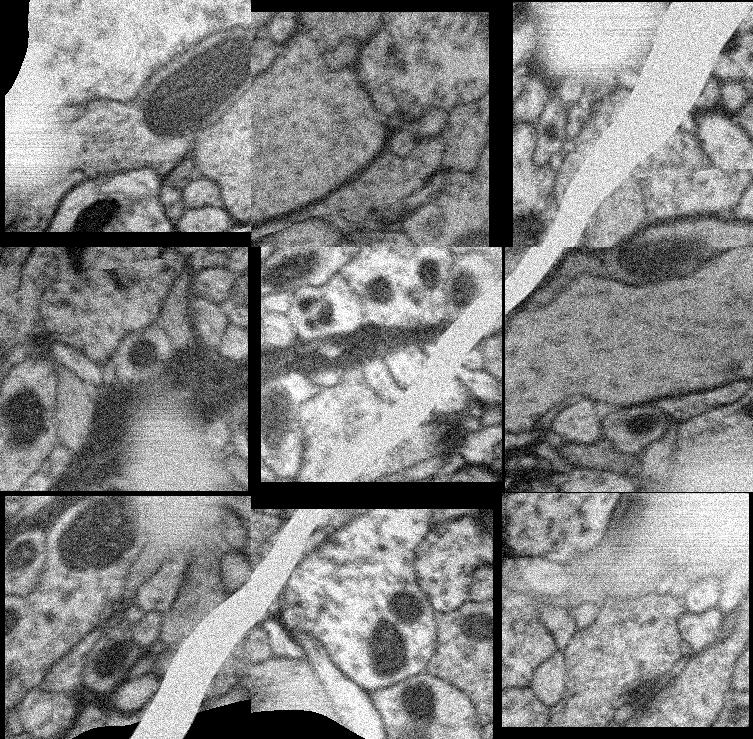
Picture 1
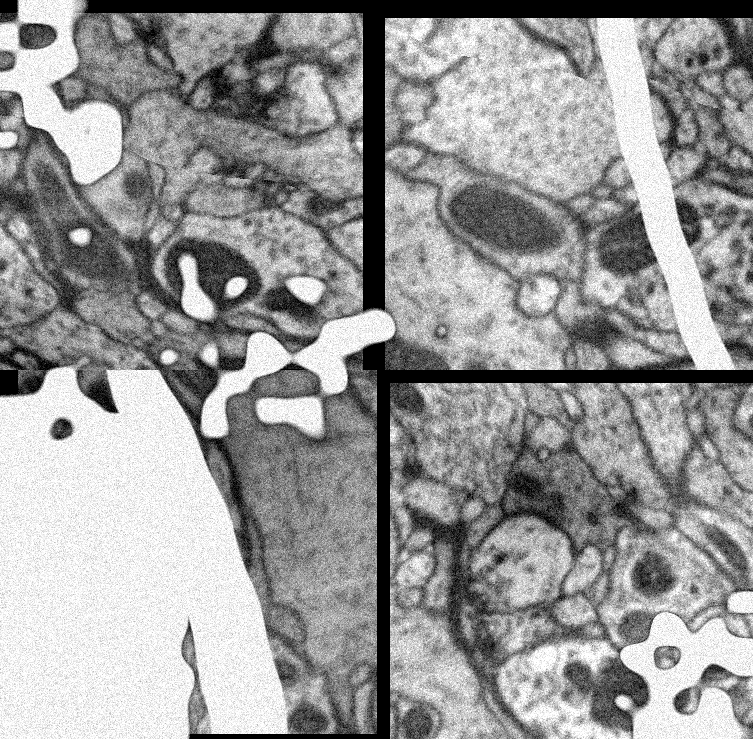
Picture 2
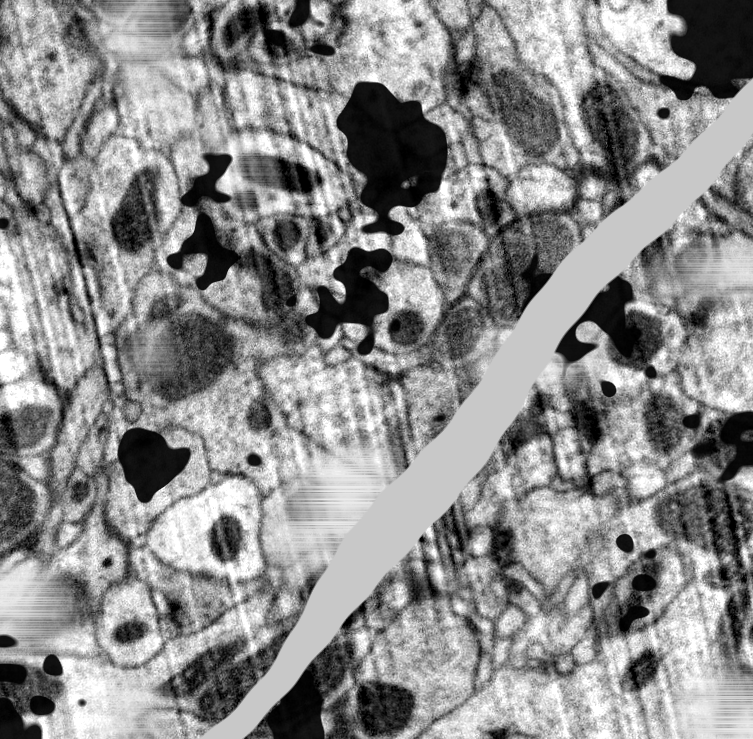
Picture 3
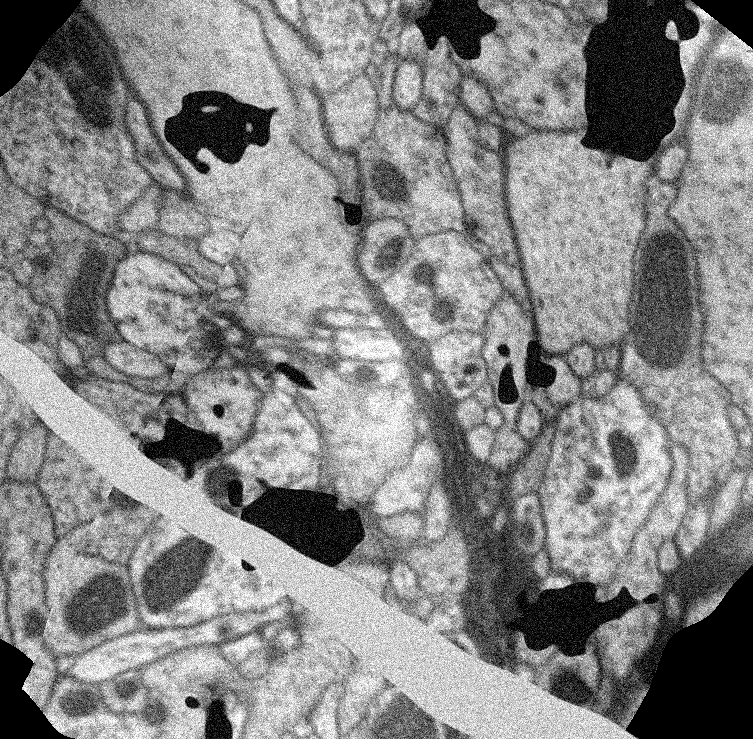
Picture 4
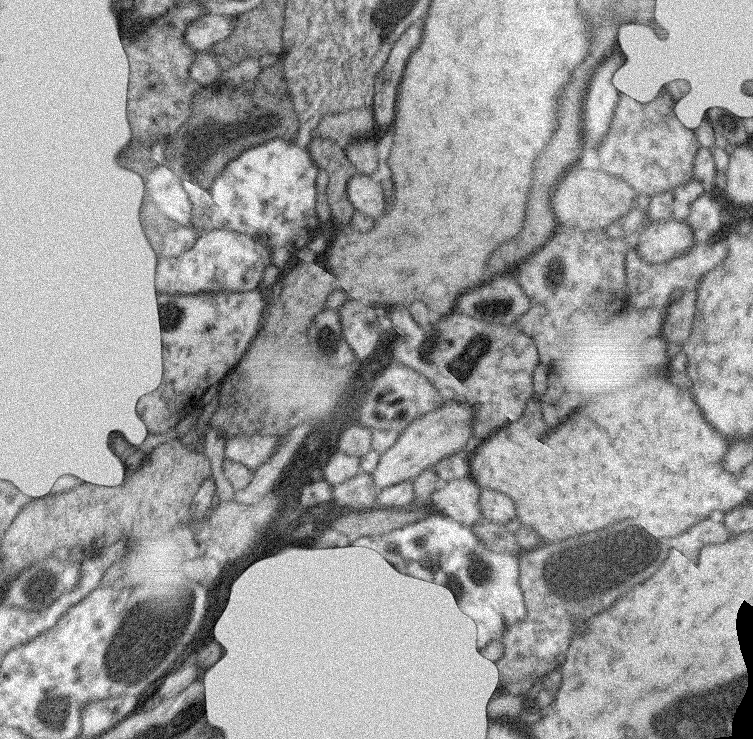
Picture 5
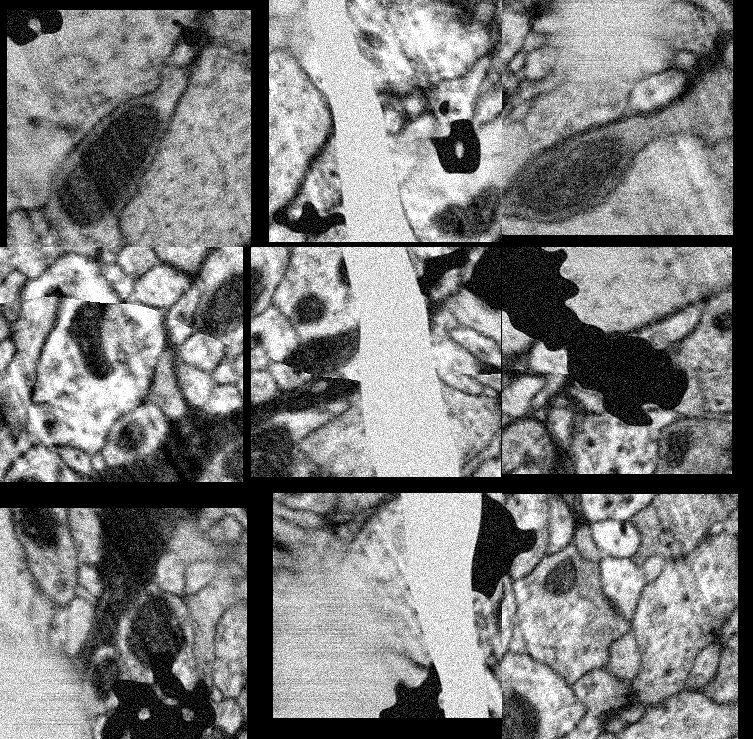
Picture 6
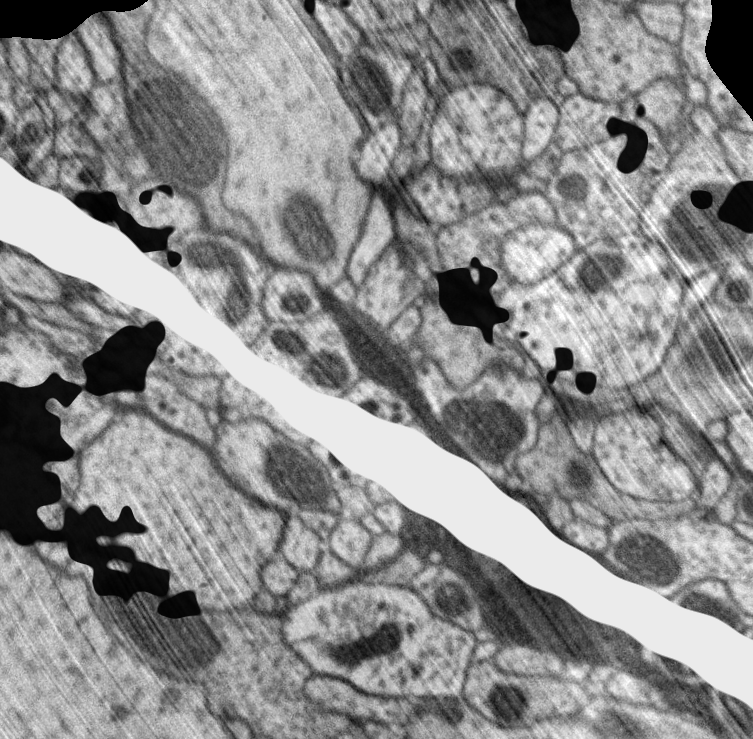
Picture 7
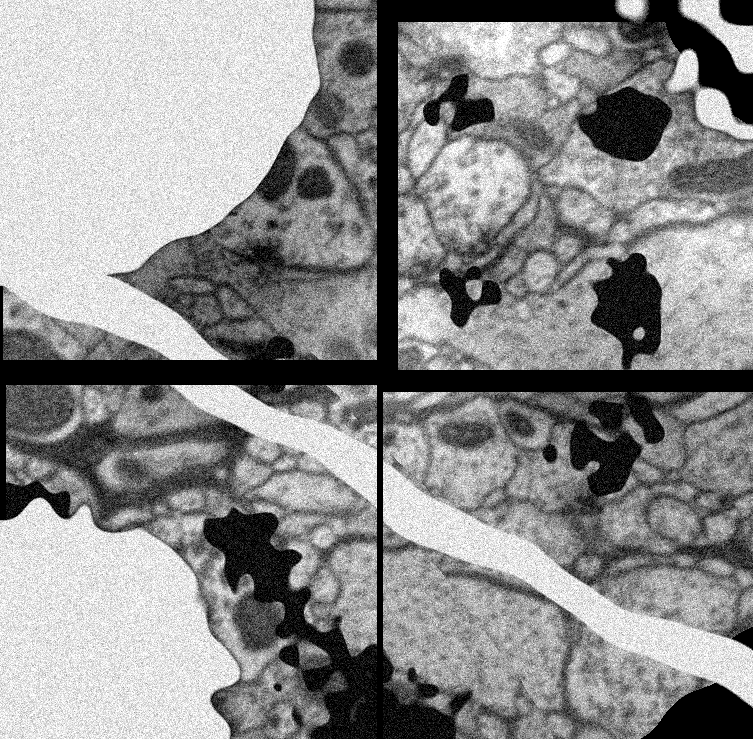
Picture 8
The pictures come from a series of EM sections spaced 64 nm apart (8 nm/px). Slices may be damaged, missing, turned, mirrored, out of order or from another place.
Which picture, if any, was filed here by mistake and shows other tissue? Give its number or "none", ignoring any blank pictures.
3

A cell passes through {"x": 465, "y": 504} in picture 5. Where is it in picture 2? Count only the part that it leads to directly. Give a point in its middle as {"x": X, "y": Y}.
{"x": 685, "y": 163}

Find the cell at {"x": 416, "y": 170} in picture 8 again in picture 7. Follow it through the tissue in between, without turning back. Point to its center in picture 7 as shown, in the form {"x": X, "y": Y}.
{"x": 541, "y": 117}

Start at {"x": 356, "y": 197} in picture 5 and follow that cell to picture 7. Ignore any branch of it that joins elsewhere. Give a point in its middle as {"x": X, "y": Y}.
{"x": 373, "y": 160}

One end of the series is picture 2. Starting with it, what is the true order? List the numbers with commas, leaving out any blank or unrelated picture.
2, 8, 5, 4, 1, 6, 7

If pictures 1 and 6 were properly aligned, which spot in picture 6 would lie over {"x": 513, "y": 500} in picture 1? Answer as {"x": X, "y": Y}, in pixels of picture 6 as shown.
{"x": 573, "y": 450}

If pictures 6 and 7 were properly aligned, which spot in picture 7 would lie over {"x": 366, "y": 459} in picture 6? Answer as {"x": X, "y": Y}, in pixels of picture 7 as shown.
{"x": 470, "y": 340}

